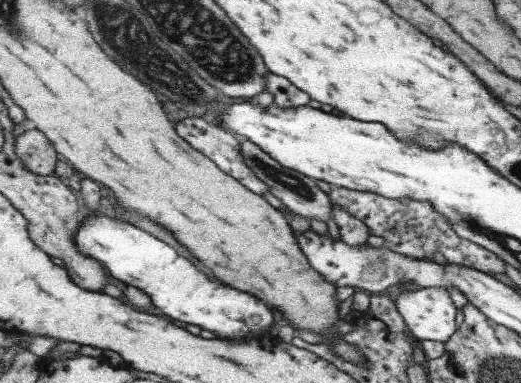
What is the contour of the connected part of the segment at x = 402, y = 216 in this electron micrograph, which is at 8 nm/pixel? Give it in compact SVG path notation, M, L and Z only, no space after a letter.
M333 185L329 192L333 203L343 205L354 217L365 221L370 233L384 238L383 247L408 257L433 260L435 252L441 252L447 262L471 267L485 274L504 273L505 262L480 244L467 240L452 227L451 220L443 216L430 200L413 200L408 196L400 199L387 198L373 192L351 190Z

